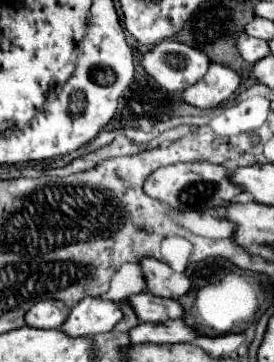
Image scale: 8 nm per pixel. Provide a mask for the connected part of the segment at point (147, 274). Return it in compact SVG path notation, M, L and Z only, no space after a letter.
M143 257L139 265L143 269L145 289L157 297L179 299L191 289L191 279L185 273L175 273L169 265L155 257Z

